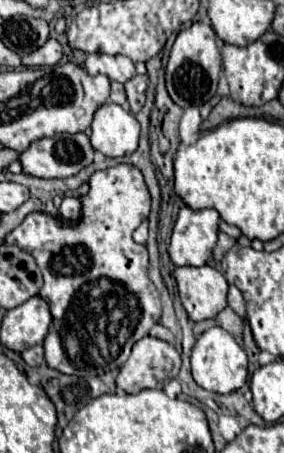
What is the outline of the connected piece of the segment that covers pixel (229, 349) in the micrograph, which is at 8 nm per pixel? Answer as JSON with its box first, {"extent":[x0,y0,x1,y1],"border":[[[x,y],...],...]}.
{"extent":[192,327,248,395],"border":[[[222,327],[206,329],[192,349],[192,377],[200,387],[204,387],[206,391],[212,391],[212,393],[228,395],[228,393],[240,389],[248,377],[246,365],[248,365],[246,351]]]}

